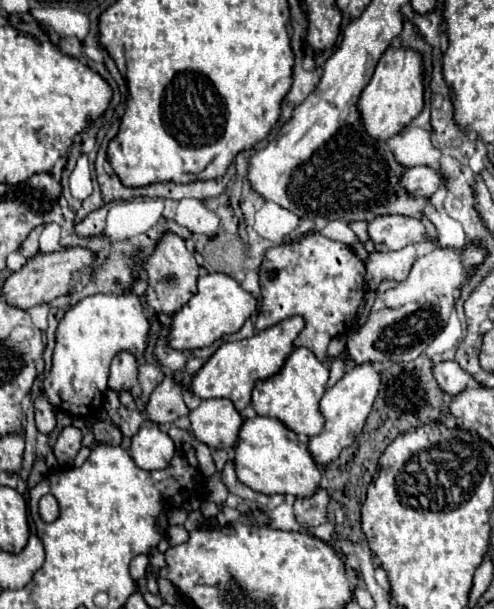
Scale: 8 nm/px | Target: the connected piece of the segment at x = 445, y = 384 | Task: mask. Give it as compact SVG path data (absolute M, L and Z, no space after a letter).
M450 360L434 364L432 374L434 374L438 386L450 396L454 396L456 392L462 392L470 382L470 376L456 362L450 362Z

